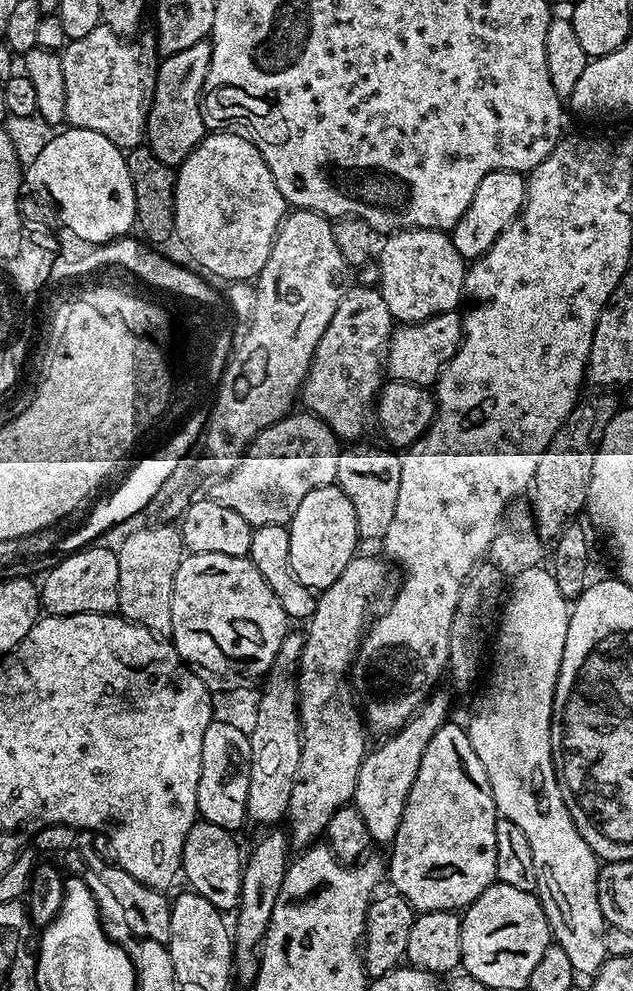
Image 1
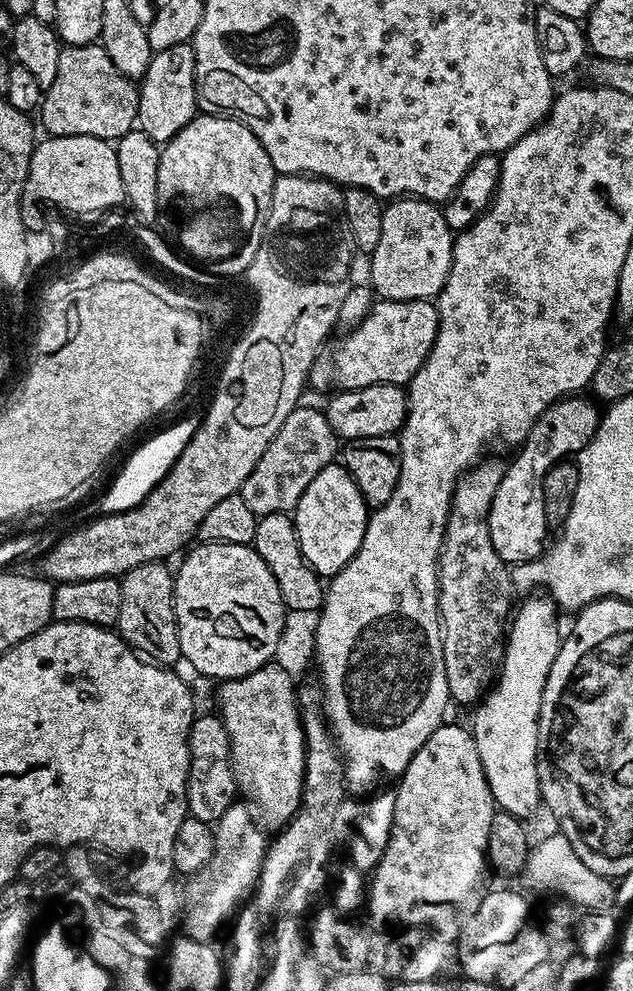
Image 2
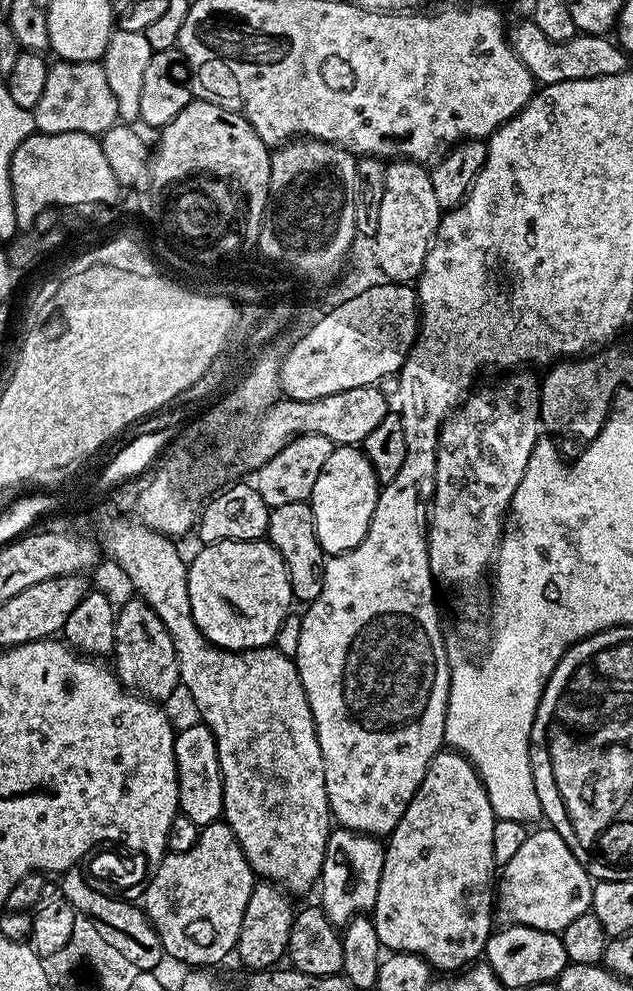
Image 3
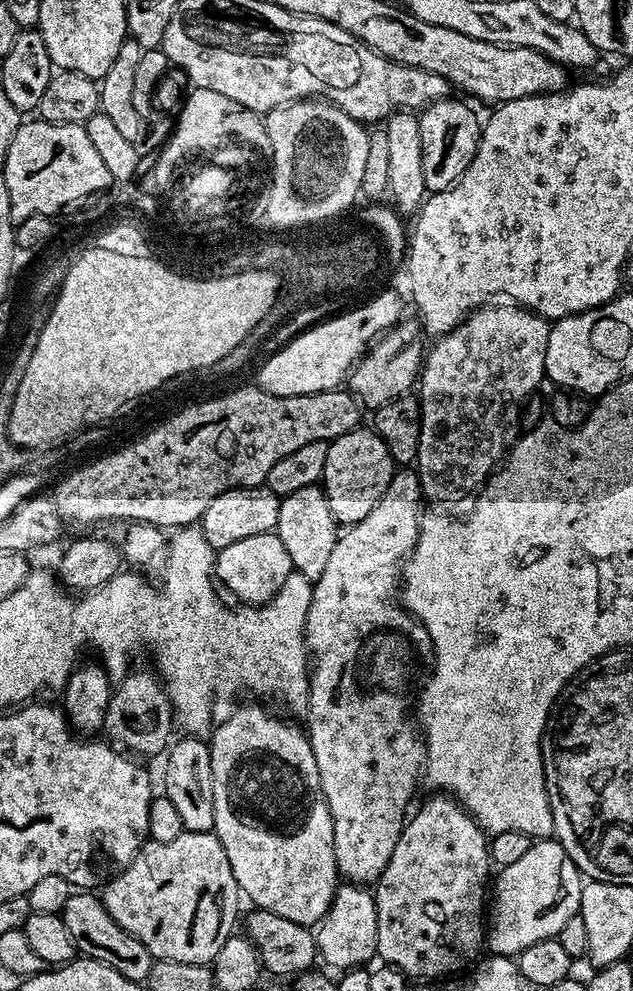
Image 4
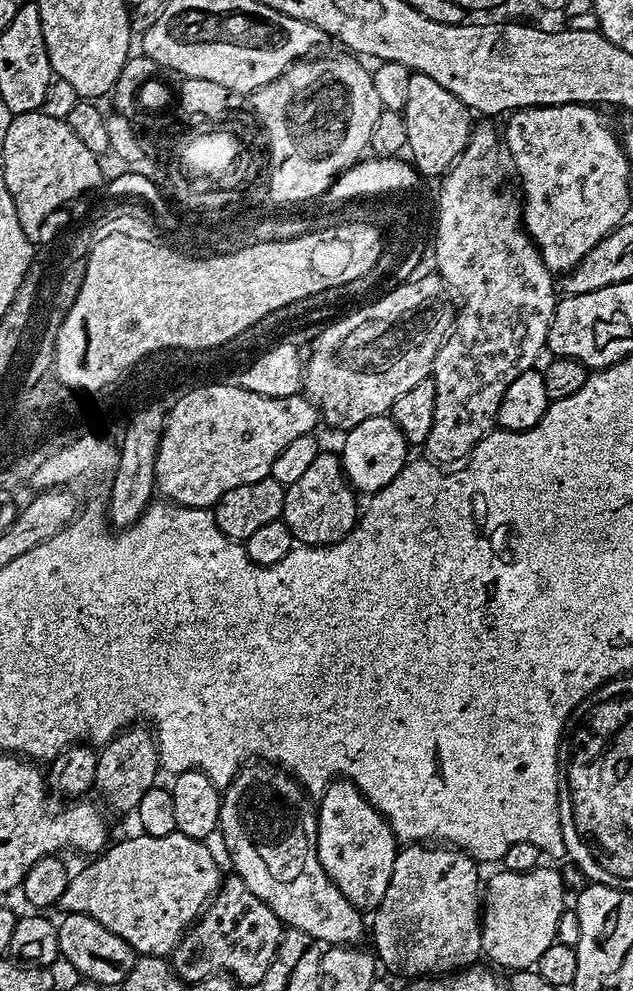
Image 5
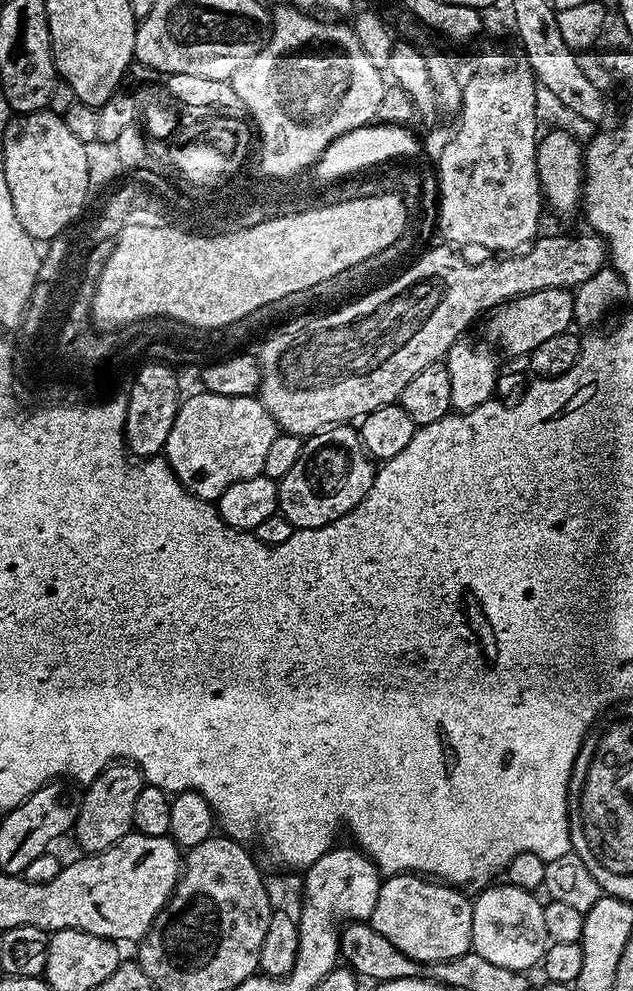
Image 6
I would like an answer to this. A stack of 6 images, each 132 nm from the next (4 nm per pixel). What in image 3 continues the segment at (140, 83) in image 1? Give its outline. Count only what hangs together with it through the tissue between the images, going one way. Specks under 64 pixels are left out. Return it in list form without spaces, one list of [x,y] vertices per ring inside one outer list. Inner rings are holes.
[[[57,59],[49,63],[42,98],[38,98],[38,106],[30,111],[36,123],[36,132],[45,136],[77,132],[98,138],[120,120],[118,102],[114,102],[103,63],[94,60],[70,62]]]

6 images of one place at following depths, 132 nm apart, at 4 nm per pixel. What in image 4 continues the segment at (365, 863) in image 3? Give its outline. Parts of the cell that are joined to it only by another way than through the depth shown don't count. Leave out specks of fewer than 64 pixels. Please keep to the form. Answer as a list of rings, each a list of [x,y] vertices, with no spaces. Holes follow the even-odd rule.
[[[341,883],[328,907],[327,916],[320,921],[314,935],[319,959],[325,960],[330,967],[347,970],[367,965],[367,960],[376,956],[378,942],[375,895],[365,885]]]

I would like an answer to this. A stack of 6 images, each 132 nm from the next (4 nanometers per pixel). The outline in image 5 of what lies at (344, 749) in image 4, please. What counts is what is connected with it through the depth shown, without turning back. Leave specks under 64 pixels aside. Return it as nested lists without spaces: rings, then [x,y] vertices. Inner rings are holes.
[[[337,778],[319,797],[316,810],[316,849],[322,870],[346,894],[353,906],[361,910],[374,910],[390,886],[398,841],[388,819],[352,784]]]

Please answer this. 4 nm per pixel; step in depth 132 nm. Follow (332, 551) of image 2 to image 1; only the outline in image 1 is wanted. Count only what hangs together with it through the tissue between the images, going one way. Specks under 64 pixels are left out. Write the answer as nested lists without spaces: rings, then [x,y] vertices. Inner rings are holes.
[[[335,484],[310,490],[298,505],[292,523],[287,525],[290,534],[290,566],[302,586],[323,590],[338,579],[338,574],[357,555],[356,515],[350,498]]]

